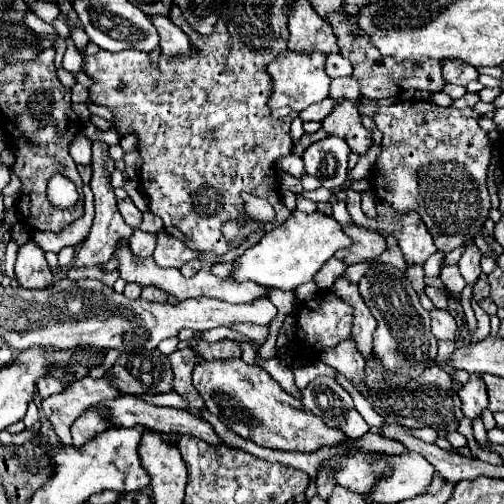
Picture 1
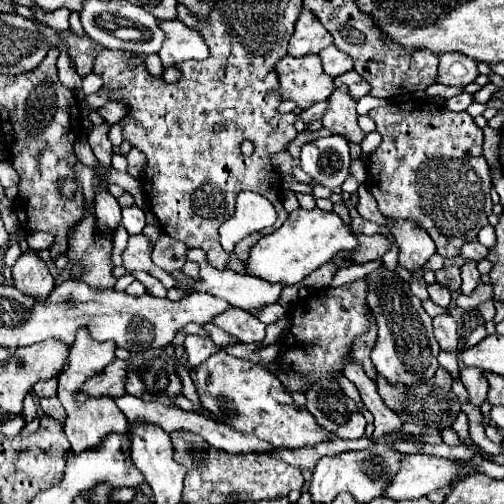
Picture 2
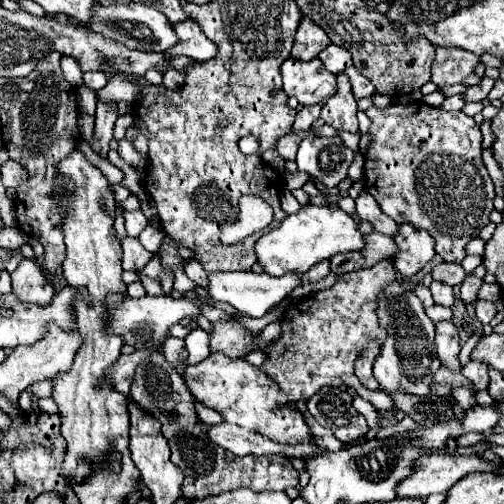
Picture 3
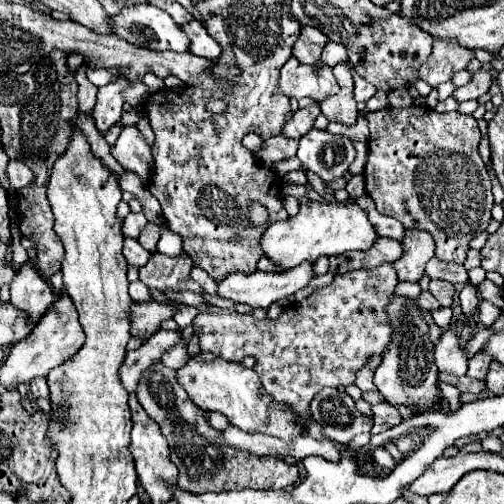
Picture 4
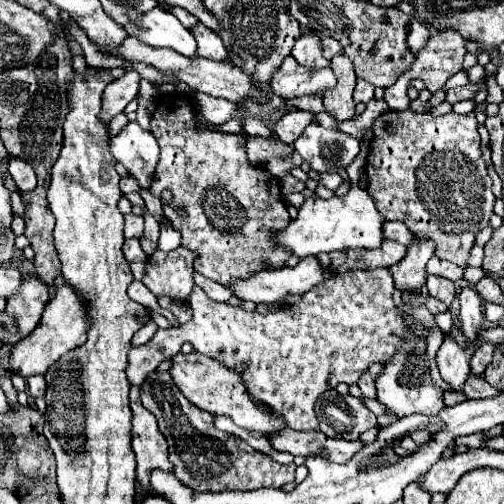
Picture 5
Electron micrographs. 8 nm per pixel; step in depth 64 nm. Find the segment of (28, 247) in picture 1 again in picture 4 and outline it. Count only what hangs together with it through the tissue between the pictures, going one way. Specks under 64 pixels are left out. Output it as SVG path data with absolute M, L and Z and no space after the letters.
M22 264L16 272L16 280L12 280L12 298L10 302L16 308L22 308L28 312L30 320L36 322L40 316L52 306L54 292L44 282L44 278L38 274L38 270L32 264Z

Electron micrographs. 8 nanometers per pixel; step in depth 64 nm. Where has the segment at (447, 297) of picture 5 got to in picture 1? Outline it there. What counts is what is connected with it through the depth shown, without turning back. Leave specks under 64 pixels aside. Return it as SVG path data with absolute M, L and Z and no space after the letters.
M426 286L426 294L428 294L428 298L432 300L432 304L436 306L436 308L446 308L448 306L448 298L446 298L446 294L442 292L442 290L438 290L438 288L432 288L432 286Z

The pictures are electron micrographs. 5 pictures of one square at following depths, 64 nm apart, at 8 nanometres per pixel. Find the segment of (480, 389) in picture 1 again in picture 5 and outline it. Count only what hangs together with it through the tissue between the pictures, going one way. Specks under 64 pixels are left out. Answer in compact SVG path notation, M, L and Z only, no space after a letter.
M482 344L482 346L474 352L474 356L472 356L472 360L470 360L470 368L472 368L470 372L472 372L474 376L482 376L482 374L484 374L486 366L488 366L490 360L492 360L494 350L496 350L494 344Z

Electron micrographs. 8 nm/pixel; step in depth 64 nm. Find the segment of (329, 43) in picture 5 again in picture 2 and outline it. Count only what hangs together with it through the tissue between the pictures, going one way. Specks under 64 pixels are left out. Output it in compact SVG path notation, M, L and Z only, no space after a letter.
M328 46L319 53L322 60L324 72L332 78L342 76L344 72L352 70L352 60L348 60L350 56L346 56L344 52L340 52L336 46Z

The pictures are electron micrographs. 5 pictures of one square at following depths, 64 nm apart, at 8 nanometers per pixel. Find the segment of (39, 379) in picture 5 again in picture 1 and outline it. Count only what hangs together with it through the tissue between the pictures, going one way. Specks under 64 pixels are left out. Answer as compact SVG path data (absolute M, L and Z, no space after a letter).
M44 378L44 380L38 380L36 382L36 390L42 398L48 398L52 394L58 394L64 390L64 386L60 384L60 380L54 380L54 378Z

